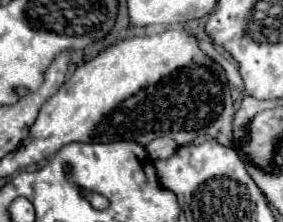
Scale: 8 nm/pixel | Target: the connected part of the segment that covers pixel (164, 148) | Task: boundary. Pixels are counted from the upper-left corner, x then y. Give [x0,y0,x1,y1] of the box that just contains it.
[145,137,177,161]

